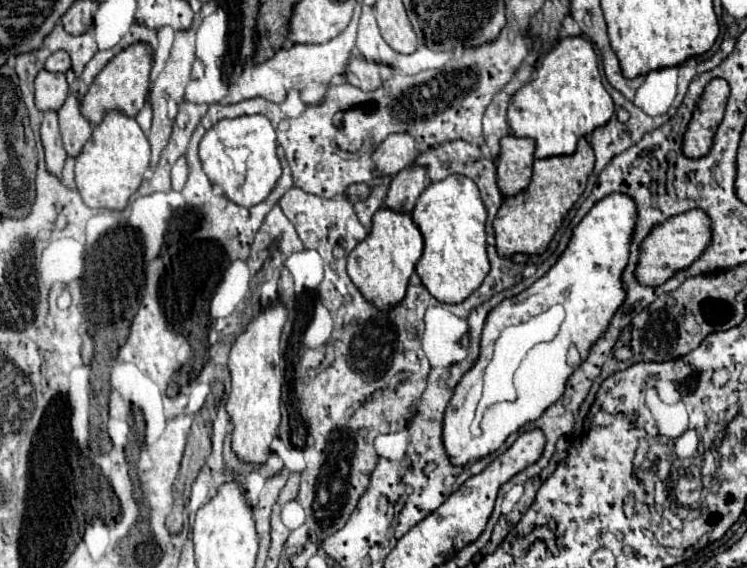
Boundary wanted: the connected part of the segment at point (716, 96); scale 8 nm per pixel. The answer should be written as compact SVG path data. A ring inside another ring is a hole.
M712 79L704 89L682 143L682 151L688 159L700 159L710 151L716 129L724 117L728 95L730 87L724 79Z

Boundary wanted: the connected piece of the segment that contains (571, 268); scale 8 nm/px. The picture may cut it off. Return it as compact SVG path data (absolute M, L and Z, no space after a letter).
M612 193L608 197L604 197L602 201L598 201L590 211L588 215L576 225L574 233L572 233L572 239L566 247L566 251L560 255L560 259L556 261L554 267L550 267L550 271L540 277L534 285L530 285L526 291L522 291L520 295L512 297L512 299L504 299L500 305L496 305L486 323L484 323L484 331L482 331L482 343L480 343L480 355L492 355L492 341L496 341L496 337L502 335L502 331L508 327L508 325L520 325L520 323L526 323L530 321L532 317L548 311L550 307L554 307L556 303L560 303L564 309L566 309L566 319L564 319L564 325L556 337L556 341L552 341L552 345L548 345L548 369L546 369L546 379L532 379L528 381L528 385L524 385L524 393L520 393L520 397L516 399L516 403L512 403L512 417L510 417L510 423L504 425L504 433L488 433L488 435L478 435L478 437L460 437L460 435L450 435L450 437L444 437L444 447L446 447L446 453L450 455L450 461L454 465L468 465L472 459L482 459L486 457L488 453L496 451L510 433L518 431L522 425L530 423L530 421L536 421L552 403L556 403L562 395L564 395L564 389L566 389L566 383L568 383L568 377L574 373L574 367L568 365L566 361L566 353L568 353L568 347L574 343L574 337L576 337L576 343L588 343L588 341L596 341L600 339L600 335L604 335L608 331L608 325L612 323L612 317L616 315L616 309L620 309L620 305L624 303L624 283L620 281L622 273L624 273L624 265L628 265L628 257L630 257L630 243L632 243L632 229L636 229L636 203L632 201L632 197L624 195L624 193Z

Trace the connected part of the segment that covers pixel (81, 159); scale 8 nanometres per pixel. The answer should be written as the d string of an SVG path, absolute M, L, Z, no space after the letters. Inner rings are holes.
M110 111L104 115L104 121L92 131L90 141L84 145L84 151L76 157L76 185L84 203L94 209L122 211L128 205L128 199L142 185L150 165L150 143L136 123L136 119Z

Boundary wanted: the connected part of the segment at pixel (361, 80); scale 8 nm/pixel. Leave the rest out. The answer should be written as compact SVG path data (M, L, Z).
M352 57L350 65L348 65L348 69L346 69L344 79L346 79L348 83L352 83L354 87L364 89L364 91L378 89L378 87L382 85L380 65L378 65L378 63L372 63L372 61L366 61L366 59L356 59L356 57Z

